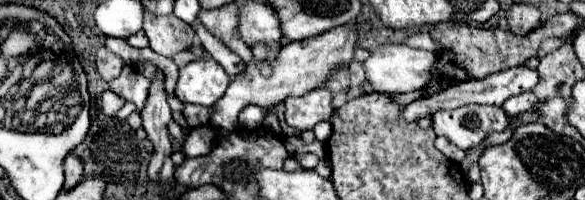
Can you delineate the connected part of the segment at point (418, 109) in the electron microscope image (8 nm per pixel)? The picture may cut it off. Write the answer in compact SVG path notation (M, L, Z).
M512 67L512 69L506 69L506 71L500 71L500 73L494 73L494 75L488 75L484 79L472 79L472 81L462 81L458 85L452 85L428 99L422 99L422 101L414 101L410 105L404 107L402 111L402 117L406 117L406 121L418 121L420 117L426 117L426 115L434 115L436 111L440 109L456 109L456 107L462 107L462 105L472 105L472 103L484 103L484 105L502 105L508 97L512 95L520 95L524 91L532 91L536 87L536 81L538 81L538 73L532 71L532 69L526 69L526 67Z

